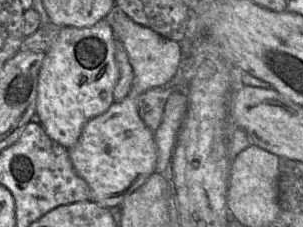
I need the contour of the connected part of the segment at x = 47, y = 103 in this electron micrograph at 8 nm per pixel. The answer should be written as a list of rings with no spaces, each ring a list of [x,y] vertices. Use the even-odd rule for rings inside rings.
[[[100,20],[92,27],[64,27],[46,52],[39,72],[36,113],[46,134],[66,149],[78,141],[83,127],[93,117],[105,113],[114,103],[114,88],[119,79],[115,62],[115,35],[111,25]]]

